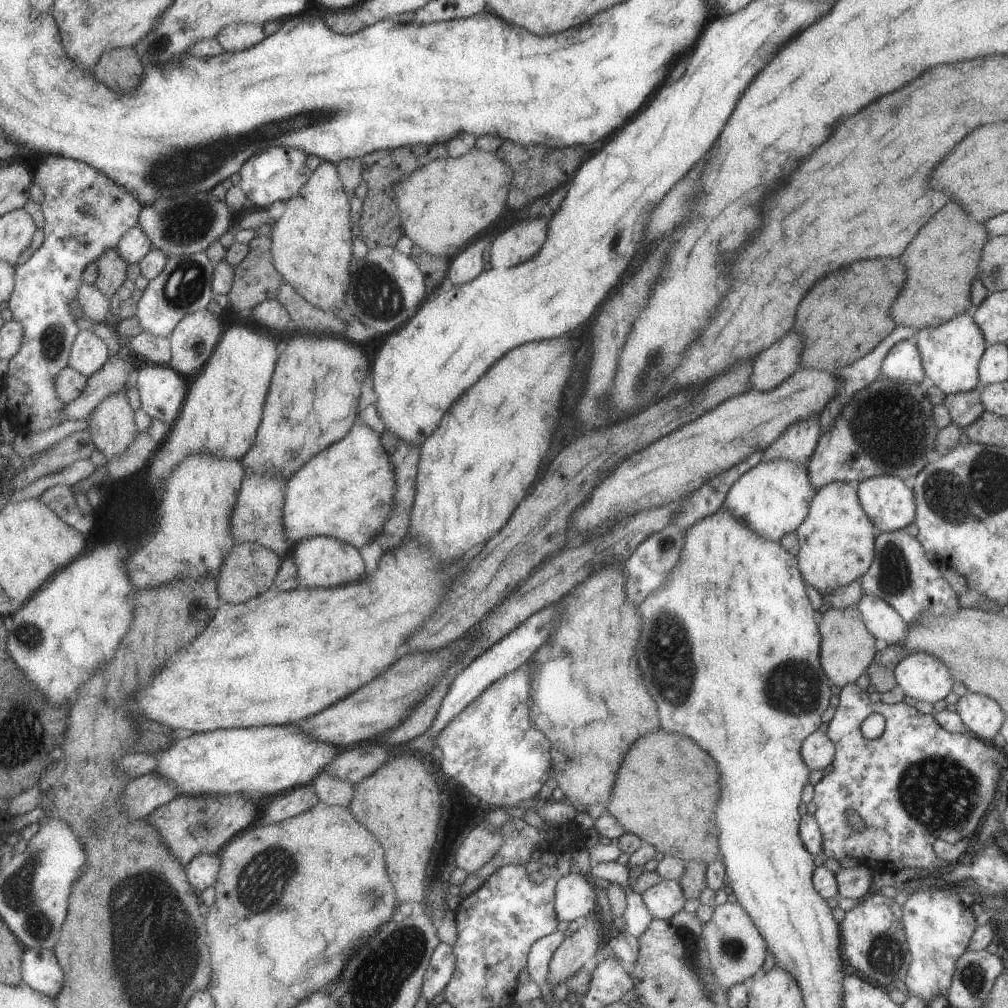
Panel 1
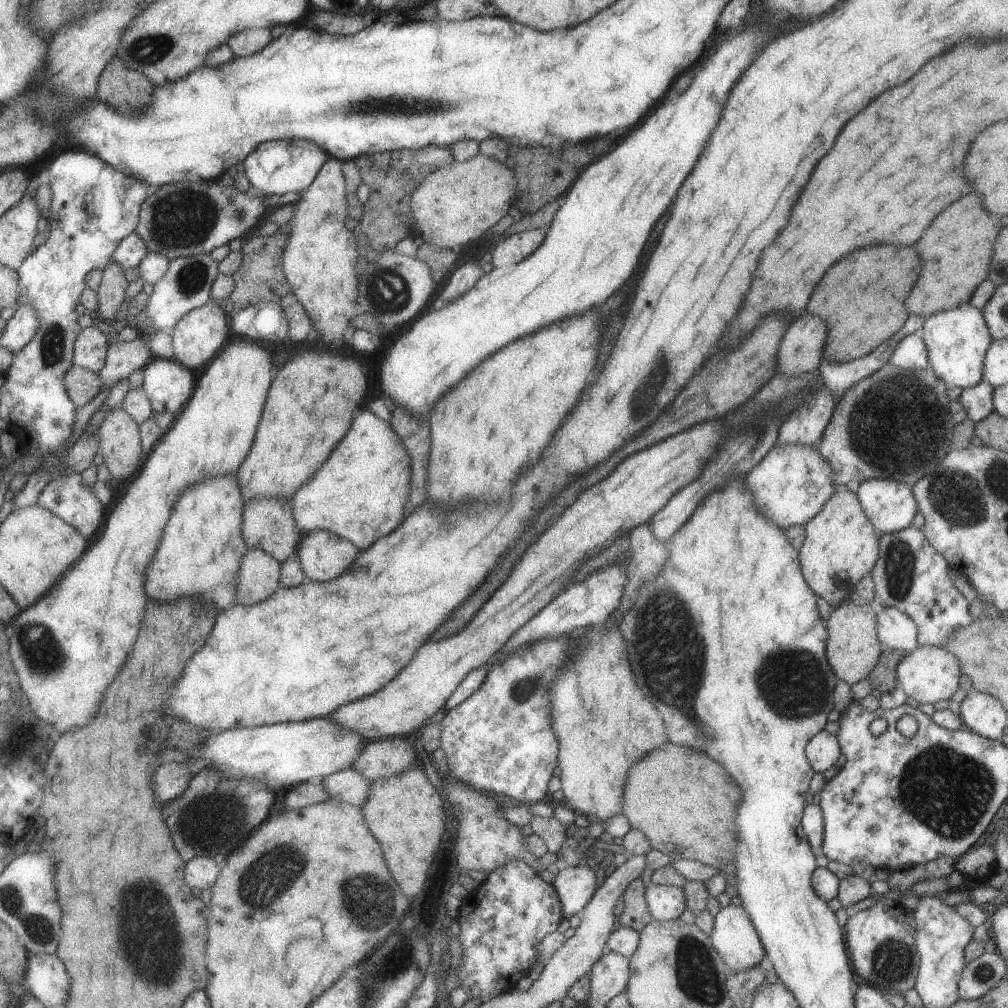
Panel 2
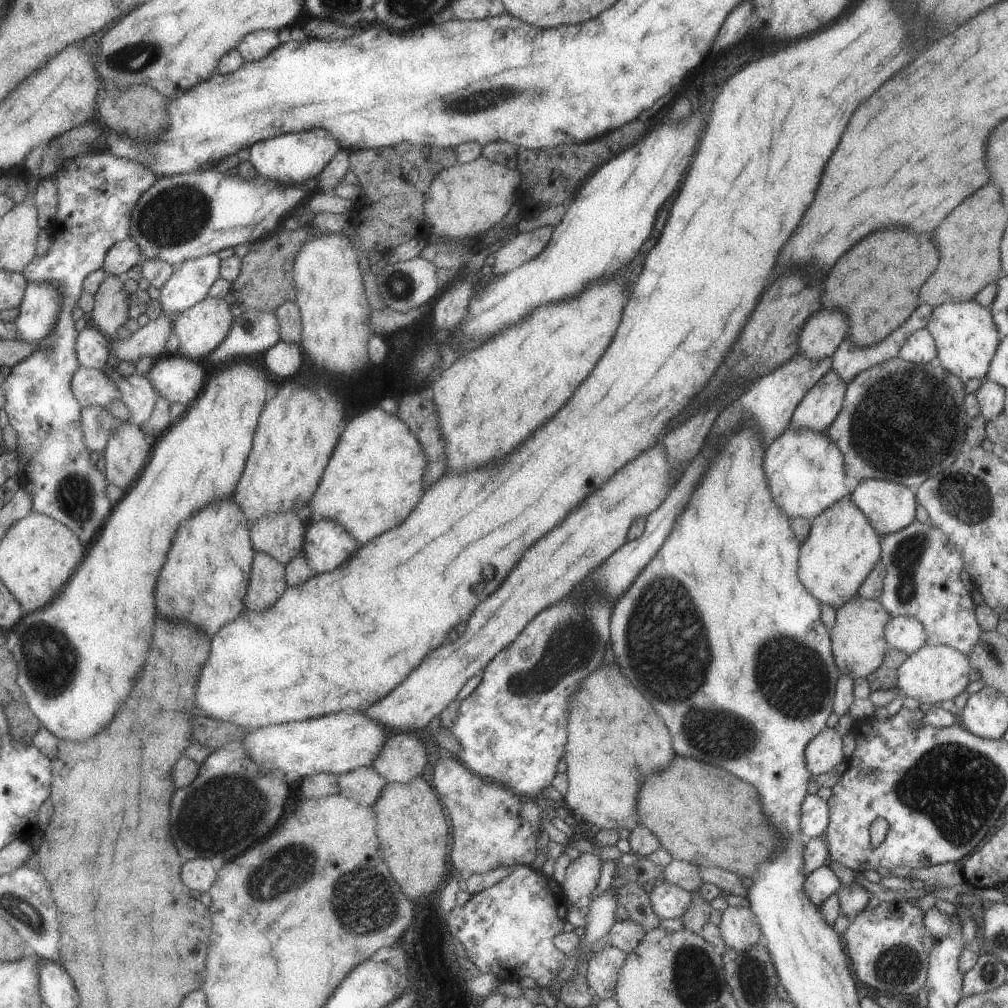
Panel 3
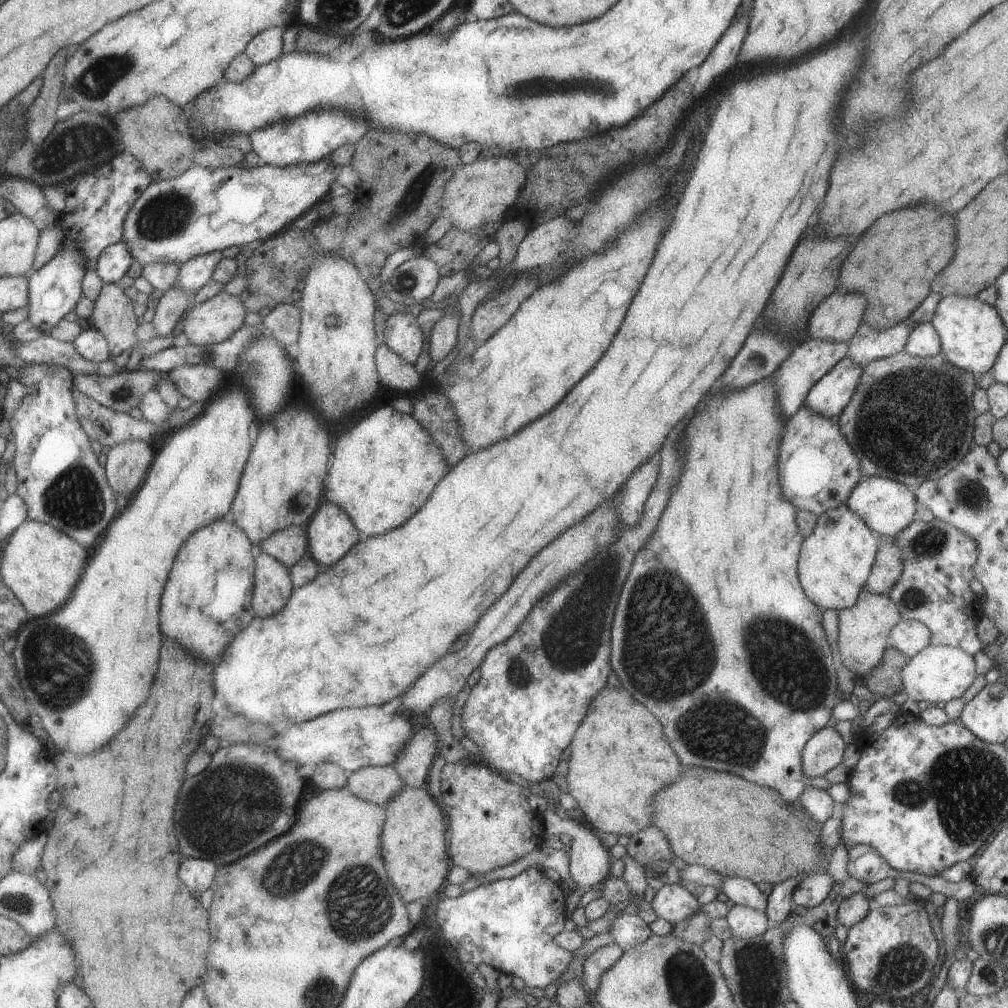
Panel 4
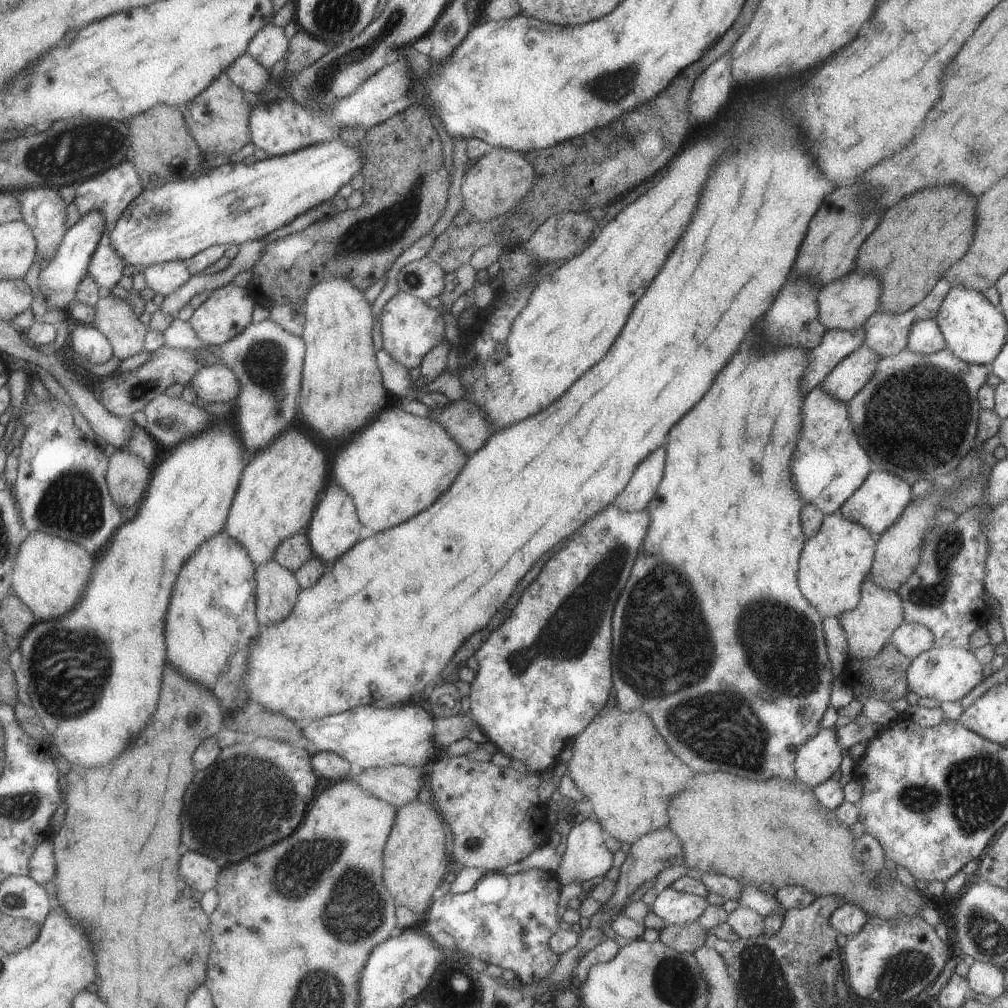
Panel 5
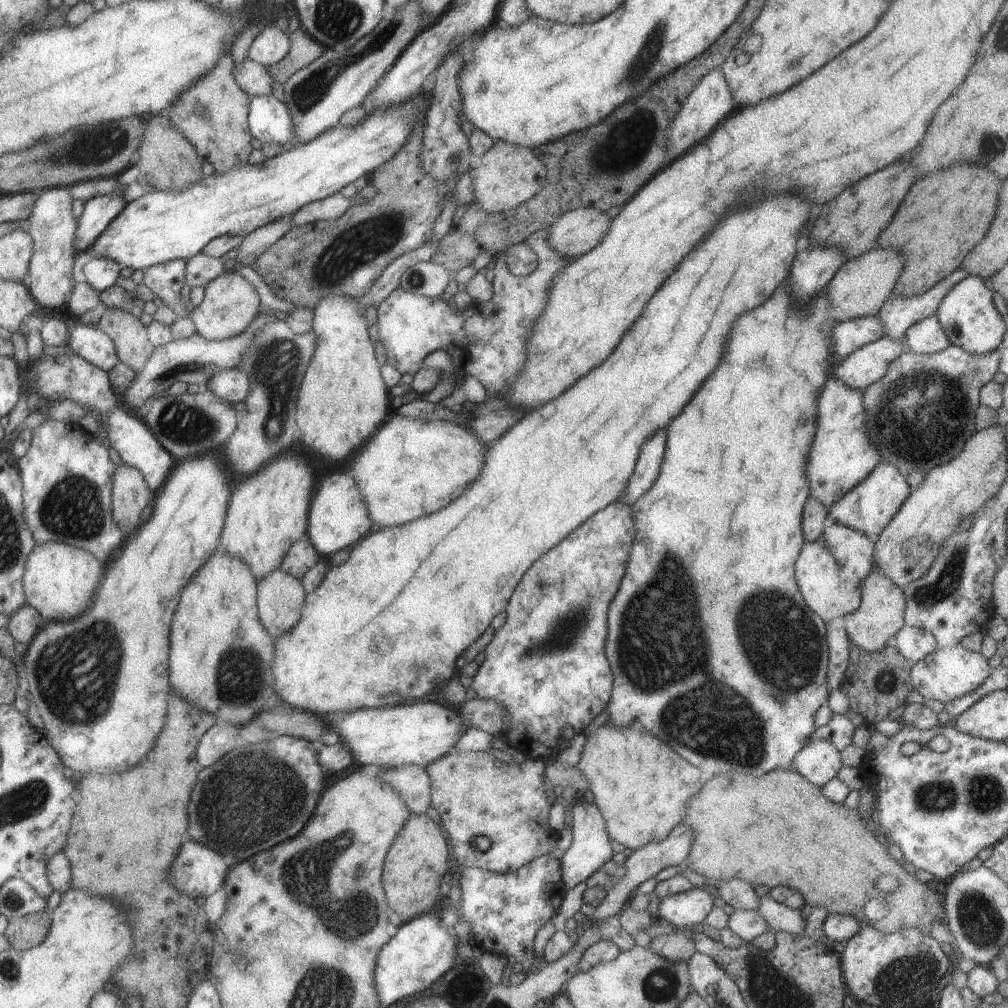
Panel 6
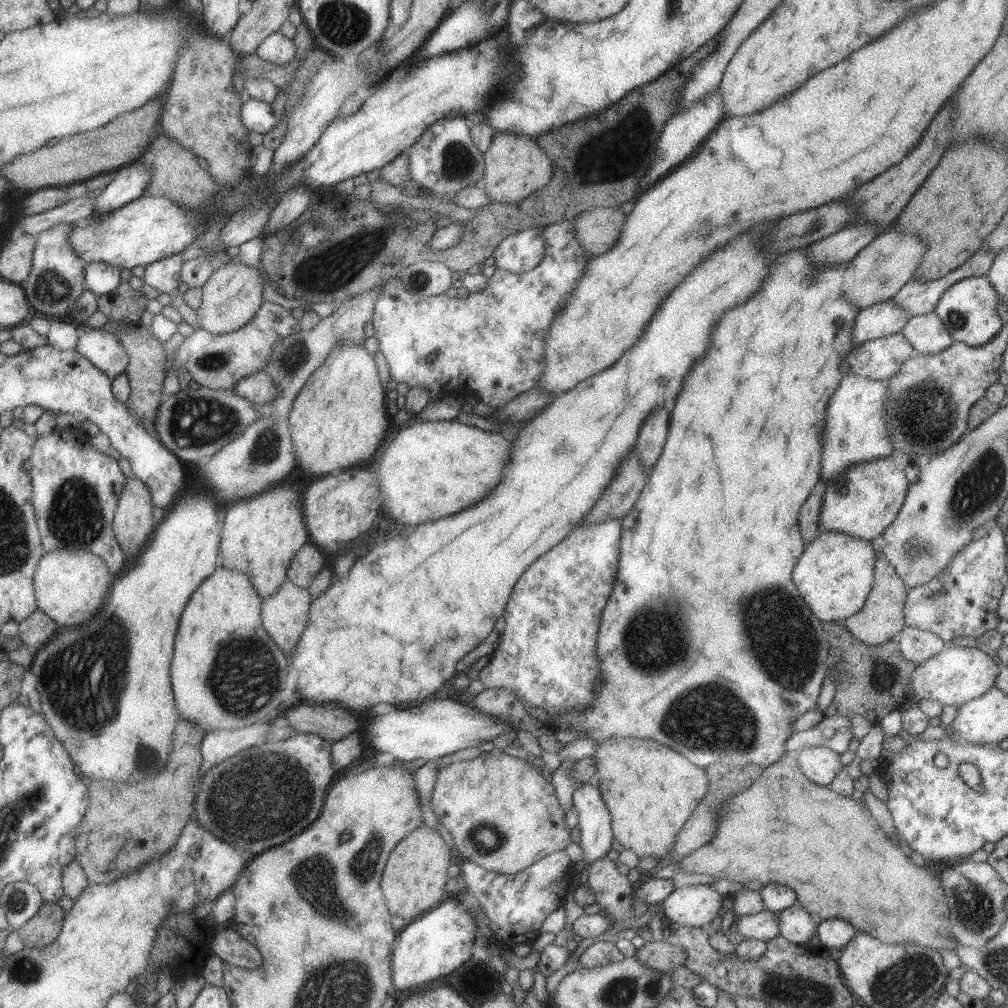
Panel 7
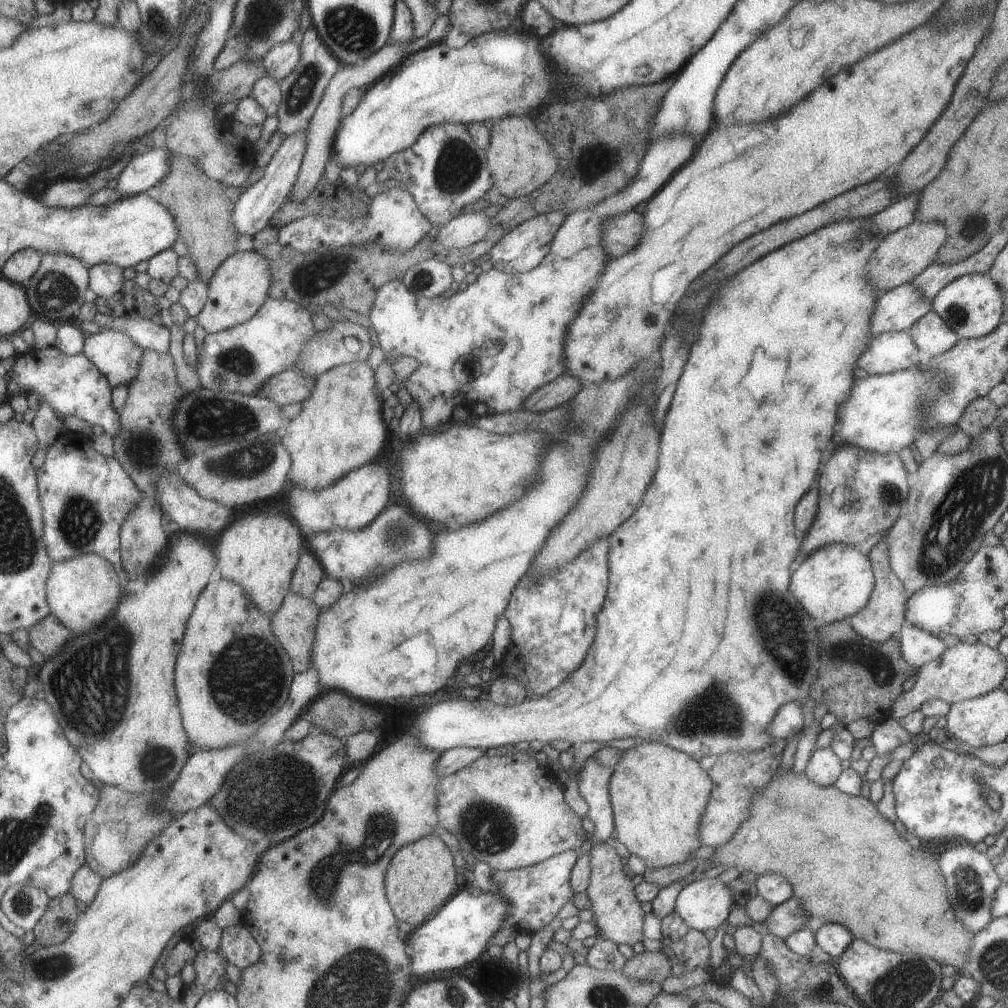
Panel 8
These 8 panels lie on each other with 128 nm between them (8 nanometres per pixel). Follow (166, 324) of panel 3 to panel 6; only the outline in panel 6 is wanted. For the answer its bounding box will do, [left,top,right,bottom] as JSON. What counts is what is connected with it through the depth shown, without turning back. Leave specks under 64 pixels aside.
[237,214,292,266]

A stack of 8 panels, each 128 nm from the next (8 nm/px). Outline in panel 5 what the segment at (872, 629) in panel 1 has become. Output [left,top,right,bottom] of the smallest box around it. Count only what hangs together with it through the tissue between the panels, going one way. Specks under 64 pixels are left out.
[890,623,935,659]

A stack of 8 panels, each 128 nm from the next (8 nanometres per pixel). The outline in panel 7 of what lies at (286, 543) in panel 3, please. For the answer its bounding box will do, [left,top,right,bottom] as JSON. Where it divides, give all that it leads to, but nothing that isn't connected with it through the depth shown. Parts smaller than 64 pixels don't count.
[288,541,324,589]

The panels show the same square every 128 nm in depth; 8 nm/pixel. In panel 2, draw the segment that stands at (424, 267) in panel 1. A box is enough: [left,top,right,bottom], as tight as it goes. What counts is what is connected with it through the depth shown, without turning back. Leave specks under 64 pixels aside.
[417,242,457,284]

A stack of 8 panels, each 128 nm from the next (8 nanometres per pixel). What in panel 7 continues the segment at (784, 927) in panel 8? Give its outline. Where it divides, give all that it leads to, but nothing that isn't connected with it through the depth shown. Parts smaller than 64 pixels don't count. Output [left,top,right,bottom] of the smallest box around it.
[736,908,781,941]

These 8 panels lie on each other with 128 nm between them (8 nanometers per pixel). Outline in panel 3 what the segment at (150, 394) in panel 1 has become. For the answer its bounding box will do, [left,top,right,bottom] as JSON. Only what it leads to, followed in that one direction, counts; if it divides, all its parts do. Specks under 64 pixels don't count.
[146,354,206,407]

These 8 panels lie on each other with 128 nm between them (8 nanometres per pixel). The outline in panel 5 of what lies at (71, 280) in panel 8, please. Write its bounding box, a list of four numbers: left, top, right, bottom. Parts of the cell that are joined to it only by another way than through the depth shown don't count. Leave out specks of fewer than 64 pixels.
[17,186,67,264]

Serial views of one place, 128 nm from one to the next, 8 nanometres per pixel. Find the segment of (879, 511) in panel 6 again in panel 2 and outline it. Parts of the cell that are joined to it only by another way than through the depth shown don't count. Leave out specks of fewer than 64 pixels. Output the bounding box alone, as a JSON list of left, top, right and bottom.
[856,480,918,533]

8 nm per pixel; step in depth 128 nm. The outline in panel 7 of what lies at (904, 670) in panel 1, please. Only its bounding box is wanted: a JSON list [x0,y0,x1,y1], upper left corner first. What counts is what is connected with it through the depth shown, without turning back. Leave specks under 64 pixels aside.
[912,646,1000,706]

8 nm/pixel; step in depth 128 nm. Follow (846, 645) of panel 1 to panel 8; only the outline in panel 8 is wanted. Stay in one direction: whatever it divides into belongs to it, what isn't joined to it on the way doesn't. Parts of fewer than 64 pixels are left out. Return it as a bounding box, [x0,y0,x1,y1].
[849,540,909,642]

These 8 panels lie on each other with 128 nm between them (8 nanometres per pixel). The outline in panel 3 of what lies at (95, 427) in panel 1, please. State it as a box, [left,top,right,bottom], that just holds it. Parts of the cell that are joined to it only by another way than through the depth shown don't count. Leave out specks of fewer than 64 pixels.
[105,421,152,490]

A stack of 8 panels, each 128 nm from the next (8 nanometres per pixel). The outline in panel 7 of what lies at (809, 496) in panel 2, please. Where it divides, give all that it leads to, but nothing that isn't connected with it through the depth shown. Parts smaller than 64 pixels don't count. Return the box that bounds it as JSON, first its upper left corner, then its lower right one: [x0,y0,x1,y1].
[822,374,892,483]

